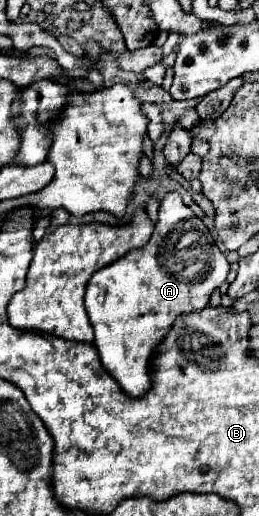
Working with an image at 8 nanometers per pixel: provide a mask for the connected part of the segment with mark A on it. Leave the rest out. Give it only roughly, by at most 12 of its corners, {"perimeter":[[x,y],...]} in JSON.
{"perimeter":[[170,191],[148,243],[92,273],[104,369],[130,397],[228,261]]}

